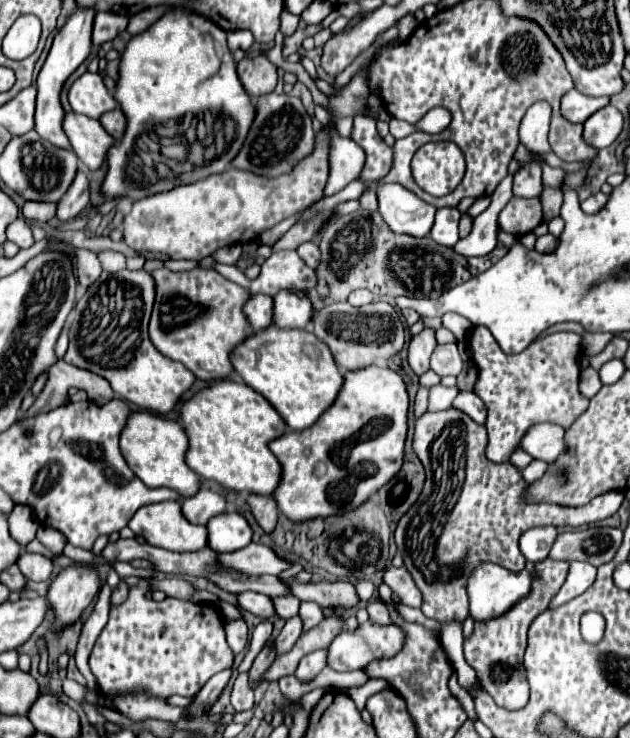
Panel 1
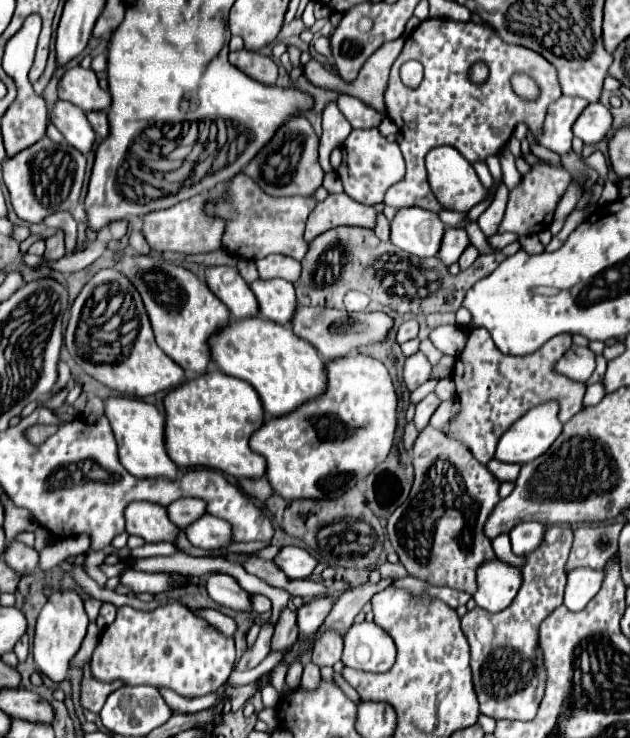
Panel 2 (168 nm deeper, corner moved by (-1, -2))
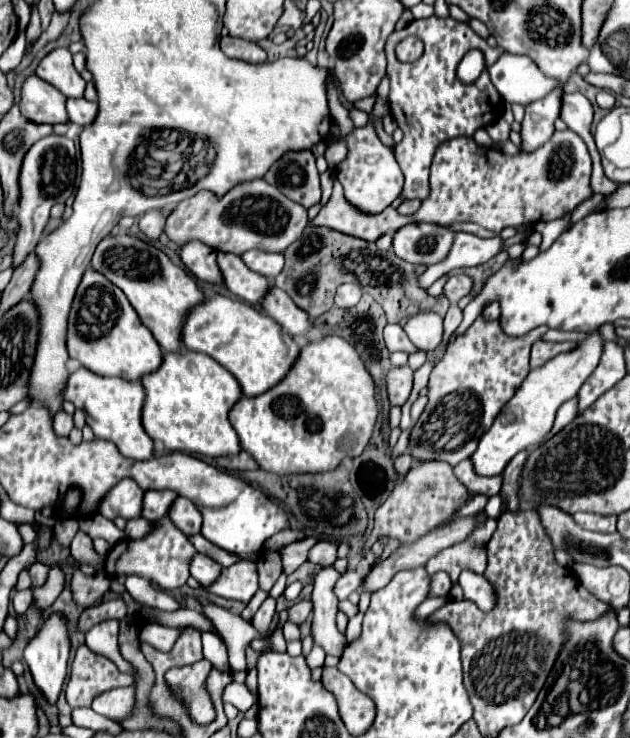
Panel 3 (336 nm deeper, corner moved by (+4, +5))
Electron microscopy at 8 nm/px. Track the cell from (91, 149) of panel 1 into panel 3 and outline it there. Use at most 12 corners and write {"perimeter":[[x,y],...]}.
{"perimeter":[[39,76],[21,86],[19,110],[35,124],[67,122],[65,96]]}

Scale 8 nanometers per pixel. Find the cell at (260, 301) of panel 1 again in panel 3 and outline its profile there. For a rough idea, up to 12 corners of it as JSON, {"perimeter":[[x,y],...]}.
{"perimeter":[[199,240],[179,252],[185,268],[203,282],[221,284],[217,252]]}

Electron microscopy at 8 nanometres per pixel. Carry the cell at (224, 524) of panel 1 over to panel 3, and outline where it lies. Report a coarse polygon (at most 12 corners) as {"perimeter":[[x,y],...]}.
{"perimeter":[[175,498],[169,518],[183,534],[199,534],[201,514],[187,498]]}

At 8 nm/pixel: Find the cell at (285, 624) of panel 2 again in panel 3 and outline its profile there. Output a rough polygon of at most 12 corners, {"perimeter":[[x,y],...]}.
{"perimeter":[[311,600],[289,608],[289,620],[301,624],[313,610]]}

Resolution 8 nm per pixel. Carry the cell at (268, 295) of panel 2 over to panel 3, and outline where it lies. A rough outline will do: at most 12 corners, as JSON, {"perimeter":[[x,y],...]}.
{"perimeter":[[217,252],[225,288],[259,304],[269,280],[235,254]]}

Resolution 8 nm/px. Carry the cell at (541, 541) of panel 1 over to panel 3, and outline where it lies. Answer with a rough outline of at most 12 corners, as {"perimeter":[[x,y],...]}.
{"perimeter":[[521,450],[503,472],[503,500],[519,508],[517,478],[529,450]]}

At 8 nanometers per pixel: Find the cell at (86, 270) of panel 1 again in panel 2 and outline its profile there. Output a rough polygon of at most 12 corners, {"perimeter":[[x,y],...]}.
{"perimeter":[[52,213],[46,227],[62,227],[65,254],[76,251],[76,221],[70,213]]}

